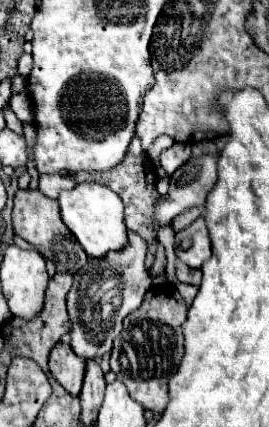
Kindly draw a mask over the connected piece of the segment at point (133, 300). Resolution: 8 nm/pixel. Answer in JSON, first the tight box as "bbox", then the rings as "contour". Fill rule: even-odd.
{"bbox":[68,232,152,358],"contour":[[[128,232],[128,248],[124,252],[110,252],[106,258],[88,258],[76,272],[74,286],[68,292],[68,320],[70,320],[70,346],[82,358],[98,358],[112,350],[114,338],[120,334],[122,320],[136,310],[144,294],[152,286],[152,278],[144,266],[148,244],[136,234]]]}

